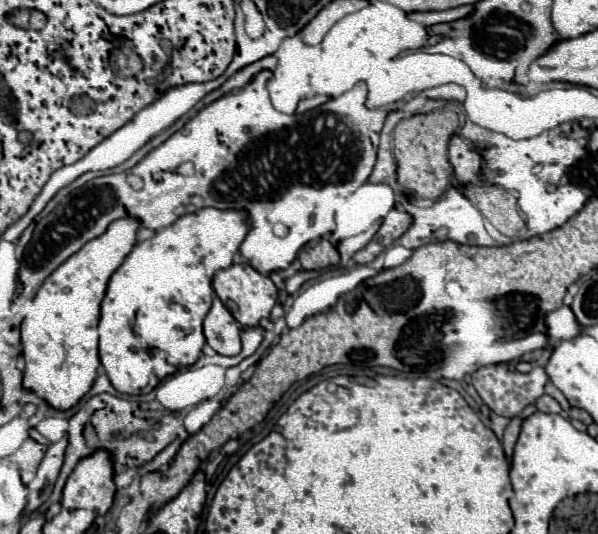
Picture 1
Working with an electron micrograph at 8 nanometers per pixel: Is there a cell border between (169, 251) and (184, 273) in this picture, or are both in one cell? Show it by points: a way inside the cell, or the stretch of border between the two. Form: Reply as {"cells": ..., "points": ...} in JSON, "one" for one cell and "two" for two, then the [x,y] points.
{"cells":"one","points":[[172,265]]}

